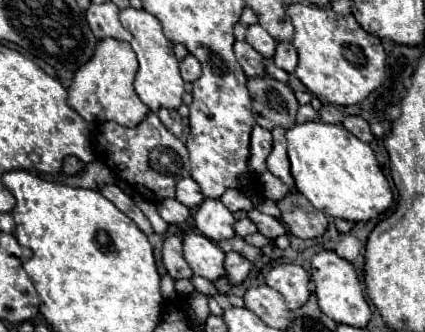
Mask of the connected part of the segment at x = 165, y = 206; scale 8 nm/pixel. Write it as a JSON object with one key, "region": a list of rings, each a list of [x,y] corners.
{"region":[[[164,199],[164,201],[160,201],[160,203],[158,203],[158,213],[160,213],[160,217],[162,217],[166,223],[172,223],[172,225],[182,223],[182,221],[186,221],[186,219],[190,217],[188,207],[182,205],[182,203],[176,201],[176,199]]]}

